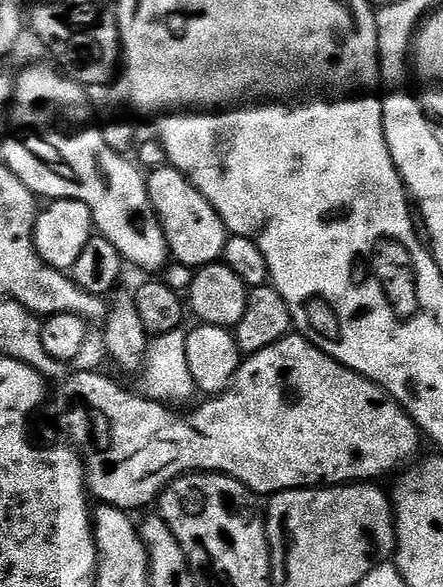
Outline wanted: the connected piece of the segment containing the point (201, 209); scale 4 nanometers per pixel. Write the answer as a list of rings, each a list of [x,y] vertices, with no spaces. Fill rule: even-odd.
[[[169,166],[155,168],[146,176],[146,189],[154,215],[166,235],[170,255],[177,263],[197,270],[205,264],[217,264],[222,260],[222,251],[228,239],[224,222],[204,194],[190,185],[181,172]]]

